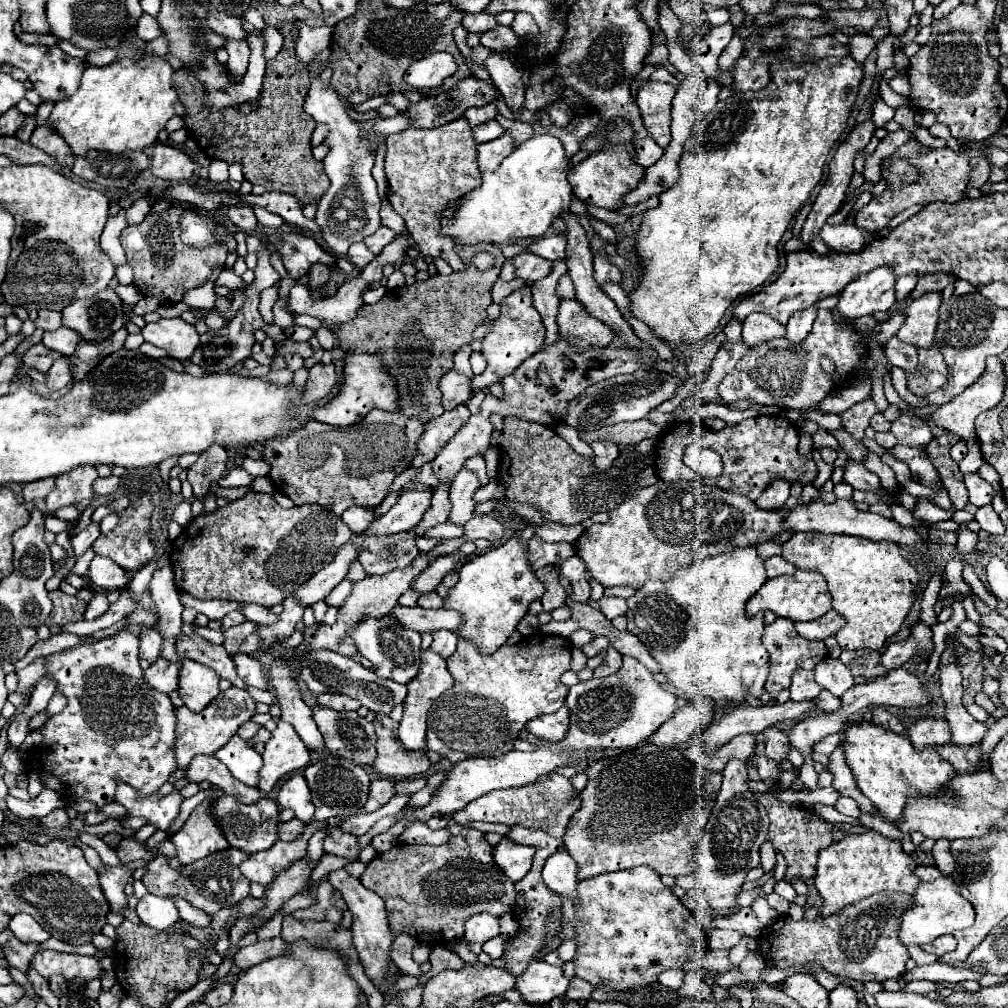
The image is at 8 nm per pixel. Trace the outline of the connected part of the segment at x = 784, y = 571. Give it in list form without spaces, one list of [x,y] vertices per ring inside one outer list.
[[[768,557],[764,565],[766,565],[766,573],[770,579],[778,577],[778,575],[790,575],[796,571],[796,567],[792,563],[784,561],[784,557]]]

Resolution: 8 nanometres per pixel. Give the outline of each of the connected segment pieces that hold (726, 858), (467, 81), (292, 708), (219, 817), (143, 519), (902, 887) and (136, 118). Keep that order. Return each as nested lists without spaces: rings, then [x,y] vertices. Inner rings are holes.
[[[730,759],[722,771],[722,789],[716,799],[716,811],[712,811],[708,825],[704,827],[704,837],[696,847],[696,861],[698,867],[694,871],[694,877],[704,891],[704,897],[708,905],[718,915],[728,915],[730,909],[736,907],[736,895],[740,891],[740,885],[744,883],[744,877],[750,869],[760,865],[758,849],[768,837],[768,815],[766,811],[760,811],[756,807],[756,801],[752,799],[752,791],[746,787],[746,763],[740,759]]]
[[[470,75],[458,81],[446,101],[440,101],[440,95],[422,99],[414,103],[406,113],[414,119],[414,127],[432,129],[454,119],[460,119],[468,107],[482,107],[492,103],[498,97],[494,85]]]
[[[276,659],[268,671],[270,687],[282,709],[282,721],[290,723],[308,749],[324,749],[324,739],[312,719],[310,707],[300,697],[300,687],[292,677],[292,671],[282,659]]]
[[[222,795],[218,797],[212,805],[210,805],[210,813],[216,819],[220,831],[224,833],[224,837],[228,839],[230,847],[236,847],[240,851],[246,851],[248,855],[258,853],[258,851],[266,851],[274,845],[276,837],[276,827],[278,827],[278,807],[272,799],[262,797],[260,801],[246,805],[240,803],[234,795]]]
[[[148,495],[132,501],[130,507],[126,507],[124,511],[120,511],[120,523],[116,525],[116,529],[112,533],[106,533],[106,535],[100,535],[92,549],[96,555],[106,555],[110,557],[114,563],[118,563],[124,571],[138,571],[140,567],[144,567],[144,563],[152,561],[156,557],[156,545],[154,545],[154,539],[152,539],[152,511],[154,511],[154,505],[150,501]]]
[[[868,831],[864,835],[846,835],[830,847],[824,847],[818,855],[814,885],[824,899],[818,915],[836,915],[842,907],[880,891],[904,891],[912,895],[920,883],[912,873],[914,867],[916,861],[902,851],[900,841],[882,837],[876,831]]]
[[[146,55],[140,61],[122,59],[104,67],[86,65],[78,91],[70,99],[58,101],[54,105],[48,123],[66,139],[74,155],[86,155],[88,149],[110,151],[110,153],[144,151],[148,145],[156,141],[158,133],[166,127],[166,121],[174,117],[174,103],[180,101],[178,91],[172,85],[172,75],[174,75],[172,65],[164,57],[156,55]]]

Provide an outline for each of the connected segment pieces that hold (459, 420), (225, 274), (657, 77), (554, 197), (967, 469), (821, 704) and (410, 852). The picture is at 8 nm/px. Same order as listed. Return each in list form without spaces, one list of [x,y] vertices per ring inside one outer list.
[[[456,407],[452,411],[444,411],[438,419],[426,423],[426,431],[418,441],[418,453],[412,459],[412,467],[422,467],[430,463],[436,453],[446,445],[446,441],[468,421],[470,411],[466,407]]]
[[[227,267],[220,273],[215,281],[215,286],[225,286],[230,290],[235,290],[237,288],[246,289],[246,287],[248,287],[242,278],[234,273],[233,269]]]
[[[656,65],[656,69],[654,69],[654,73],[652,73],[650,79],[654,79],[654,81],[666,81],[666,83],[672,83],[672,85],[680,85],[680,81],[678,81],[676,77],[672,77],[672,75],[666,71],[664,65]]]
[[[550,133],[530,137],[496,171],[482,173],[482,185],[464,195],[454,219],[442,221],[442,233],[460,239],[460,243],[506,243],[544,235],[558,215],[570,211],[572,187],[566,179],[568,165],[570,161],[560,139]]]
[[[976,439],[968,441],[968,453],[966,453],[966,457],[960,461],[960,471],[962,471],[962,473],[976,473],[982,463],[984,463],[984,459],[982,459],[978,441],[976,441]]]
[[[823,690],[815,701],[817,708],[825,712],[834,712],[841,707],[841,699],[827,690]]]
[[[452,819],[448,829],[452,837],[440,847],[398,843],[390,851],[378,853],[360,877],[366,889],[372,889],[384,899],[394,935],[406,931],[420,943],[442,945],[444,939],[460,939],[464,921],[476,913],[484,911],[496,917],[512,913],[516,903],[514,883],[496,867],[492,845],[484,839],[484,833],[464,829]]]

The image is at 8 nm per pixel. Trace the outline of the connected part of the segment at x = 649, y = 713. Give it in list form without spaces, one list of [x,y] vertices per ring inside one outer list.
[[[622,655],[622,667],[606,679],[590,679],[570,687],[566,705],[570,709],[570,731],[558,743],[562,751],[588,751],[596,747],[624,749],[646,741],[678,709],[678,697],[654,681],[654,675],[636,659]]]

